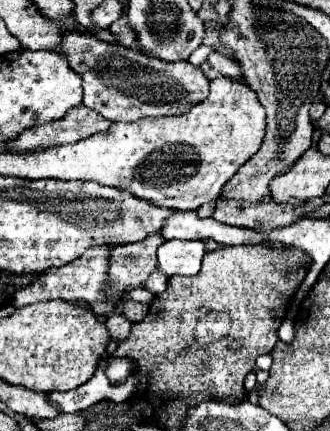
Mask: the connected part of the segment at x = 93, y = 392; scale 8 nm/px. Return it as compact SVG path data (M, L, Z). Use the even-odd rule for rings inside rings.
M100 361L96 375L88 383L72 389L72 391L48 393L48 399L52 403L56 403L62 413L80 413L100 401L114 401L114 403L128 401L134 393L136 383L138 383L136 377L130 377L122 385L108 383L108 379L104 375L104 361Z

